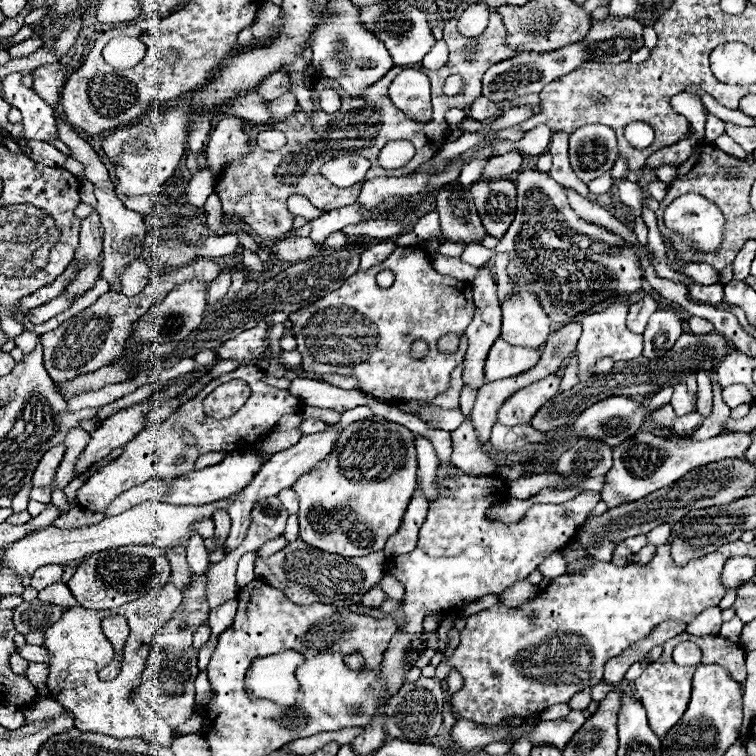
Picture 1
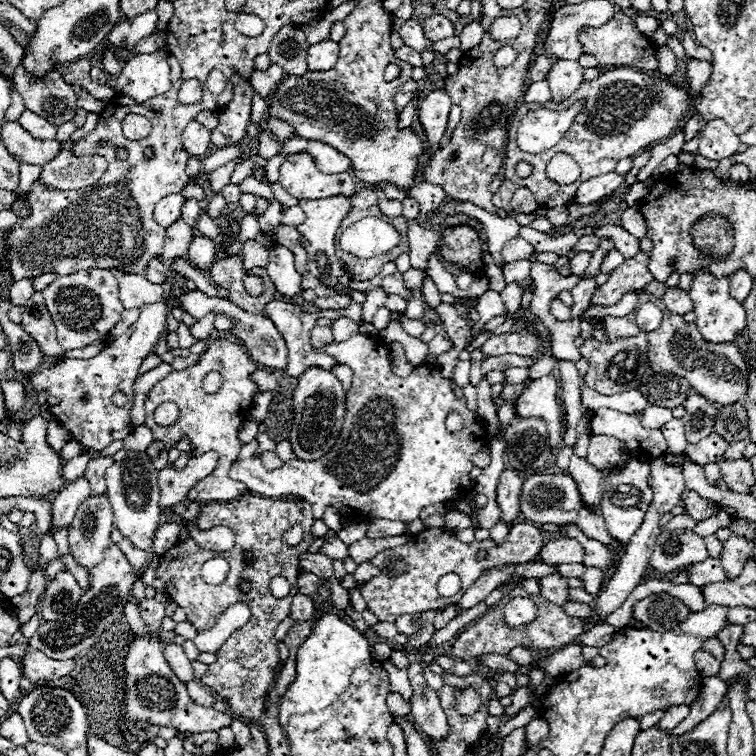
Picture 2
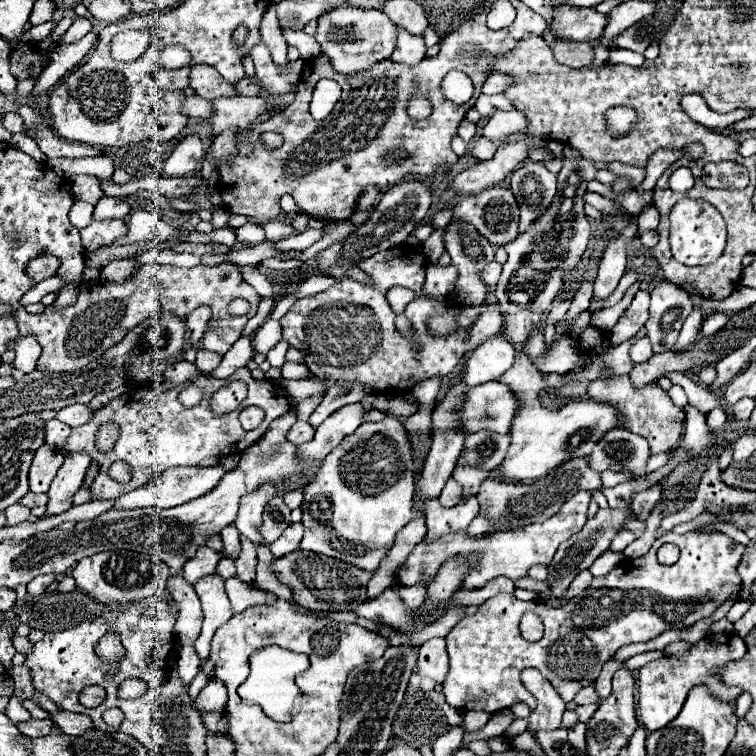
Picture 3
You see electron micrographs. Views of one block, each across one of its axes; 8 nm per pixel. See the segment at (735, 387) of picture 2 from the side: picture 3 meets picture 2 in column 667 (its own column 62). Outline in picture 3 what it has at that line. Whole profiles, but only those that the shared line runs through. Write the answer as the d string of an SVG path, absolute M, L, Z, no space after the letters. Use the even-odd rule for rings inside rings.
M146 264L140 266L138 272L124 284L108 284L100 278L88 280L80 286L78 298L72 306L66 308L46 308L42 314L28 314L24 306L14 312L14 322L18 326L16 340L26 336L34 336L42 346L42 356L36 364L40 372L72 372L76 368L84 368L88 362L100 356L104 348L120 342L132 328L158 314L174 314L186 316L194 312L198 306L208 306L212 310L212 318L208 322L208 330L202 338L202 348L210 352L224 354L228 348L242 336L244 324L256 314L262 296L244 282L238 266L222 264L214 268L194 266L194 268L178 268L170 264ZM244 298L250 302L250 310L244 316L228 316L224 310L230 300Z

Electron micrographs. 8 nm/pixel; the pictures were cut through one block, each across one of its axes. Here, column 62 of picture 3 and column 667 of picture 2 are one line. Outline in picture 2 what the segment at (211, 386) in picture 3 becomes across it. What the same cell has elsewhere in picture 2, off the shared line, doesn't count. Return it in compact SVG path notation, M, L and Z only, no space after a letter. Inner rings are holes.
M600 408L592 412L590 428L592 434L606 434L622 440L626 444L626 450L634 458L656 458L662 456L668 448L660 428L644 428L642 416L638 414L624 414L618 410Z

